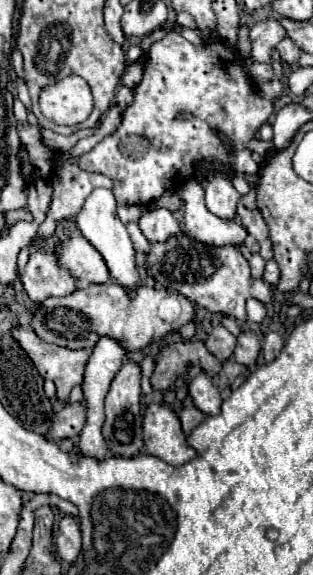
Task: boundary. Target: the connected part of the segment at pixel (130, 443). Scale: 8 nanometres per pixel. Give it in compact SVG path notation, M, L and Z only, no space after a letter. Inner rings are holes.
M128 359L122 369L112 379L112 387L106 395L106 423L104 423L104 439L108 449L118 457L132 457L142 449L142 417L140 417L140 379L142 369L140 363Z

